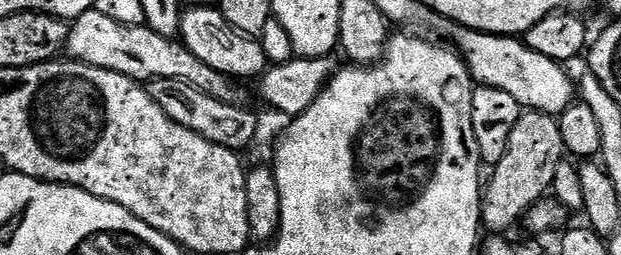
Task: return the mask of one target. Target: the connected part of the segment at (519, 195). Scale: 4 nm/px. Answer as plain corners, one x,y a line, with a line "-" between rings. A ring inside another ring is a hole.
533,110
523,111
522,117
516,122
512,130
512,138
508,138
508,150
504,150
504,158
500,158
498,164
493,165
494,172
488,176
488,183
484,188
484,199
482,201
482,228
490,234
506,234
514,223
521,221
529,212
530,207
537,200
543,199
553,189
556,178
556,166
564,158
566,147
560,138
560,126
558,116
549,116
547,112
536,112

